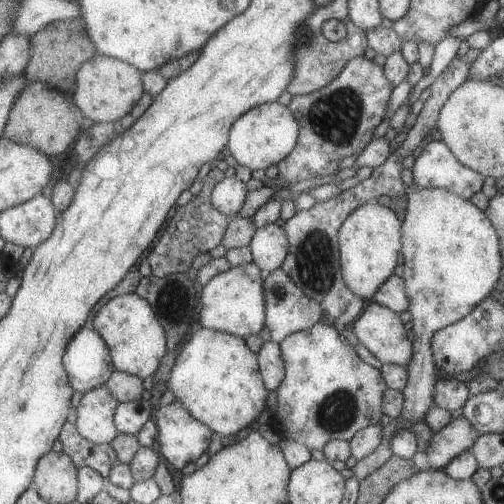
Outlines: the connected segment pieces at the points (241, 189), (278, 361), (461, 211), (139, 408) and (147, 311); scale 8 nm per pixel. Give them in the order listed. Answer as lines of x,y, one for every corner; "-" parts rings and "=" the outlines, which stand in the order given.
226,177
213,189
211,204
215,210
232,219
239,214
250,189
251,184
244,184
236,177
=
273,341
263,342
257,360
266,389
268,391
277,390
285,376
285,367
279,344
=
407,188
408,208
406,218
401,227
401,253
404,255
404,275
409,311
414,325
413,356
408,364
409,382
401,394
405,406
397,419
402,426
397,429
410,429
412,425
425,418
428,410
435,405
433,400
434,386
439,377
438,369
432,355
431,341
442,328
460,321
480,303
483,302
496,287
501,276
502,262
499,239
484,211
479,210
470,199
464,199
445,189
=
143,398
120,404
116,409
117,433
138,435
152,414
150,401
=
136,293
118,295
104,304
93,321
94,329
108,346
112,365
116,371
146,379
154,376
166,350
166,336
162,324
154,315
150,304

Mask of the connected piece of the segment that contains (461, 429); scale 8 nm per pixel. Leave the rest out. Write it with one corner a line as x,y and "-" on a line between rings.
465,417
453,419
442,430
433,434
427,449
428,463
432,469
444,469
462,452
471,451
479,433

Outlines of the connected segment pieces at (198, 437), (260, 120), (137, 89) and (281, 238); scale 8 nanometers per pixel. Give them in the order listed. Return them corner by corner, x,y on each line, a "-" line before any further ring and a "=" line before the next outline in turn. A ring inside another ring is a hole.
178,400
160,408
154,416
158,428
156,450
164,456
165,463
182,471
189,463
196,462
209,448
213,432
202,422
195,420
=
277,101
263,103
243,116
240,116
230,128
229,142
227,147
230,149
238,165
242,165
254,170
265,170
272,165
278,165
297,144
300,133
300,126
292,115
292,112
=
96,54
91,60
82,64
77,73
78,91
75,102
94,123
120,121
129,115
145,95
144,74
141,70
125,61
=
279,219
266,227
258,227
249,246
253,255
253,262
262,272
272,273
281,268
289,254
290,246
286,222

